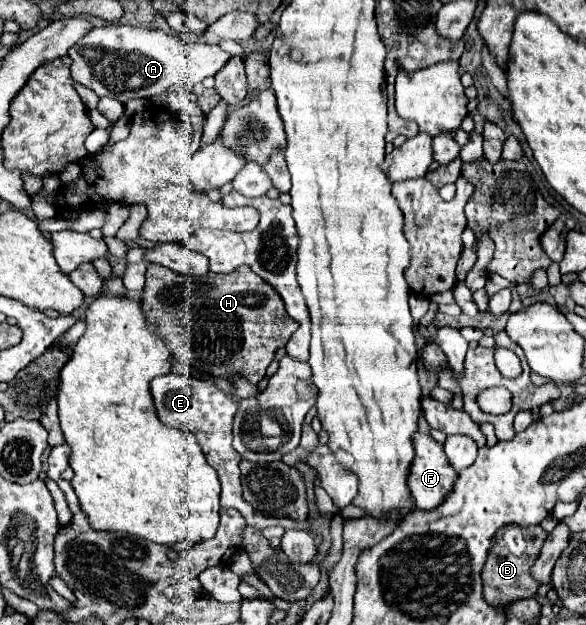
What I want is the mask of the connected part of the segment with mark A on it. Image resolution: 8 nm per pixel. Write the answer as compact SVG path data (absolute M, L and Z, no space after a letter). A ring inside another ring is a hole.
M107 24L93 28L75 48L69 50L69 56L73 60L71 64L71 78L87 88L91 88L97 96L111 96L115 100L121 100L125 104L127 100L133 98L151 98L155 94L167 92L171 86L183 86L187 90L193 90L195 84L205 80L207 76L217 74L225 62L231 58L229 52L221 50L219 46L213 44L189 44L179 36L171 36L163 30L155 28L143 28L143 26L131 26L131 24ZM87 48L95 48L101 52L101 58L89 58L85 54Z

